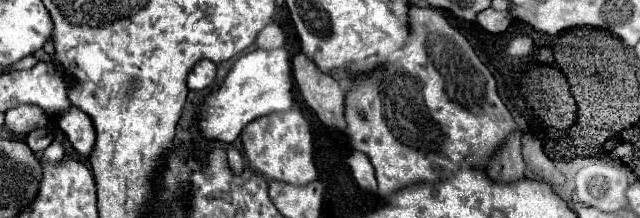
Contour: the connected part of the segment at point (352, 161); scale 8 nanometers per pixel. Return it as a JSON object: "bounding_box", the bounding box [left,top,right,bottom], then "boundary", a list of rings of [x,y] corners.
{"bounding_box":[348,151,378,191],"boundary":[[[352,151],[352,155],[348,157],[348,165],[350,165],[352,175],[354,175],[360,189],[366,189],[366,191],[376,191],[378,189],[374,167],[372,167],[368,155],[362,155],[360,151]]]}

